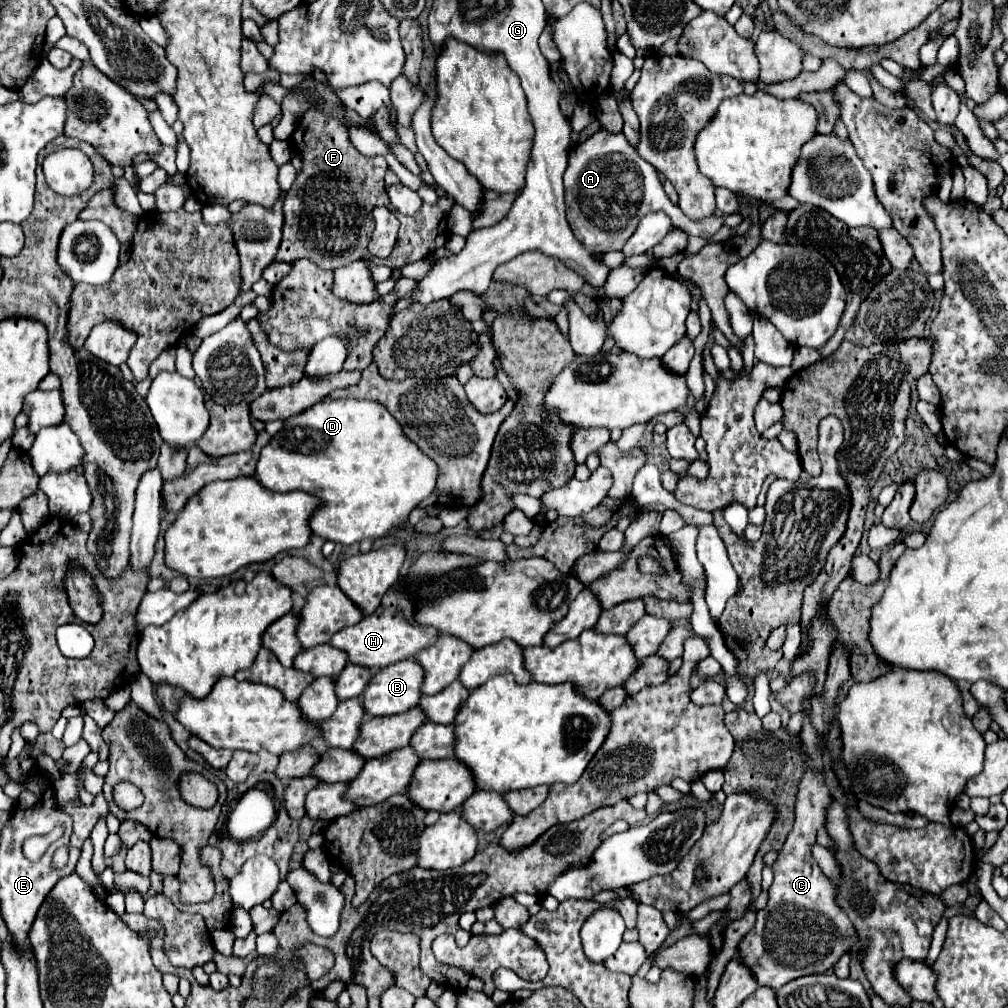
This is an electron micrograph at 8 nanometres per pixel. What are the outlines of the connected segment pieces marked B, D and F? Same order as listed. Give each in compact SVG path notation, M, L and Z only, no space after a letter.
M408 658L408 660L402 660L402 662L396 662L396 664L390 664L386 668L380 668L368 688L364 690L362 694L362 706L366 710L366 714L370 716L392 716L392 714L402 714L404 710L410 710L412 706L416 706L420 702L420 696L422 696L422 682L424 680L424 668L414 660L414 658Z
M324 400L310 410L288 418L282 430L260 452L254 478L270 490L302 490L324 500L324 506L316 510L310 520L314 534L324 540L350 546L364 538L384 538L392 530L410 530L408 516L418 504L436 490L436 478L440 470L432 458L422 454L420 446L408 442L400 424L380 406L368 400Z
M308 110L300 120L298 128L292 134L294 148L304 154L304 170L296 176L292 188L284 198L284 226L282 226L282 242L276 252L274 262L292 262L298 258L310 258L324 270L336 270L354 260L368 260L370 254L366 250L370 232L374 230L374 220L370 218L372 206L386 206L384 177L388 164L382 156L362 158L358 150L350 144L348 132L340 126L338 120L332 120L318 110Z

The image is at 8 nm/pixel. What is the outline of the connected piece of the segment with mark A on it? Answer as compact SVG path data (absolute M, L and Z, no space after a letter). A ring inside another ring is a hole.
M600 128L596 134L592 134L586 142L580 146L574 146L568 152L568 168L564 172L564 188L566 188L566 214L568 224L572 226L572 232L576 238L584 244L586 250L596 252L608 252L608 250L622 250L626 240L634 234L638 222L648 214L656 210L664 210L677 227L686 230L691 236L709 239L715 235L723 225L723 221L729 215L739 210L734 194L726 188L715 188L716 206L723 212L722 217L707 217L701 221L692 221L678 206L674 206L660 180L656 168L652 168L644 158L638 156L636 148L630 146L630 142L624 138L622 132L610 132L606 128ZM616 190L622 190L626 196L624 204L618 204L618 200L612 200Z

